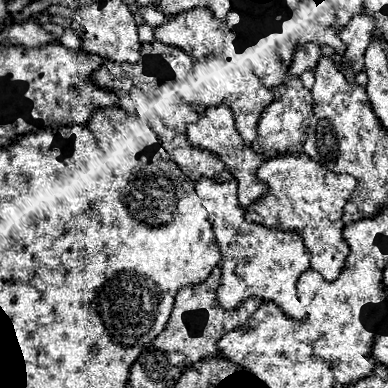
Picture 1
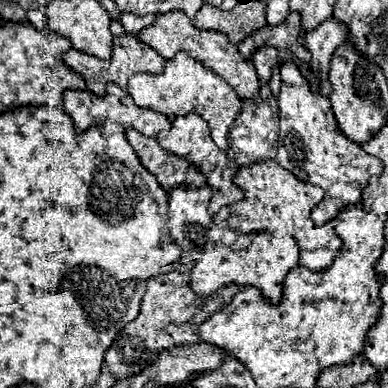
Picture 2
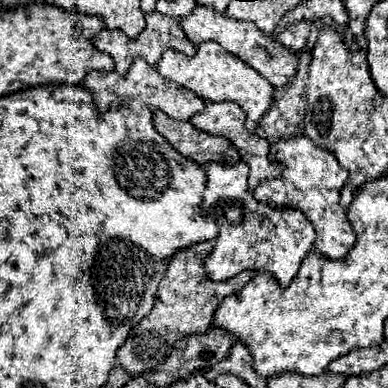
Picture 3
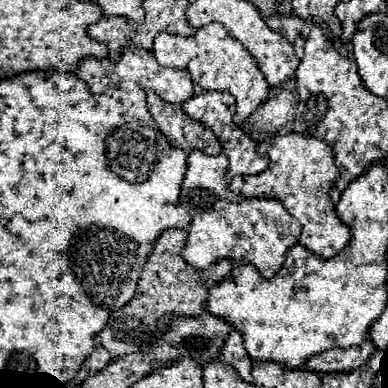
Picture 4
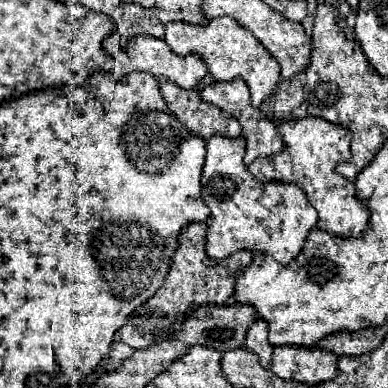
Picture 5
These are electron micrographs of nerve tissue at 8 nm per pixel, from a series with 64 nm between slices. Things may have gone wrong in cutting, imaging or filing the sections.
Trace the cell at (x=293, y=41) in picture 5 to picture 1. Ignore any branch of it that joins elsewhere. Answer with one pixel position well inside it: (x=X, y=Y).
(x=197, y=32)

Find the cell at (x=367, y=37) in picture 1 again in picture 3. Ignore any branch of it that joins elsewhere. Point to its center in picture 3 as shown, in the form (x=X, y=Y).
(x=360, y=3)

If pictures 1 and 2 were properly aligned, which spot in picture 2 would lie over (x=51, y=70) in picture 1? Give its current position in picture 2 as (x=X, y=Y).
(x=19, y=58)

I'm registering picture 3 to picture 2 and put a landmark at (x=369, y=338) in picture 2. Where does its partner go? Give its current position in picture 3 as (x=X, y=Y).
(x=385, y=327)

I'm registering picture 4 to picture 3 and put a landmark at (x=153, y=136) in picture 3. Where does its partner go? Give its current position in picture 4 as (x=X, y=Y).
(x=143, y=122)

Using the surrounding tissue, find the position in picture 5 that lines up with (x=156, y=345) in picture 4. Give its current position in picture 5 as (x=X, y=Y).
(x=176, y=340)

